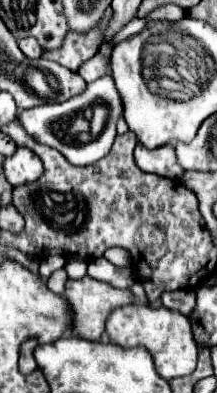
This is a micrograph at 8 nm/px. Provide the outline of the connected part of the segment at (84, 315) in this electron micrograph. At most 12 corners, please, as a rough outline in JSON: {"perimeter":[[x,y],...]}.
{"perimeter":[[70,279],[74,335],[100,341],[108,315],[132,303],[128,289]]}

